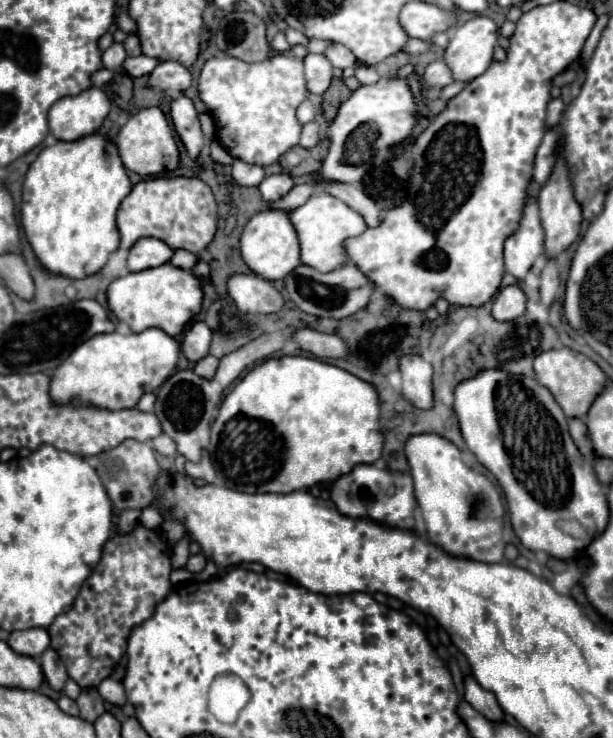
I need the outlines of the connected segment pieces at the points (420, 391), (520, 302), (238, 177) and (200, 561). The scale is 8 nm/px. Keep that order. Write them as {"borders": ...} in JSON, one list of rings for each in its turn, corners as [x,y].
{"borders":[[[[410,354],[400,360],[402,372],[402,396],[420,410],[430,410],[434,406],[432,394],[432,366],[422,360],[422,356]]],[[[506,286],[502,288],[496,298],[494,298],[494,306],[492,306],[492,316],[500,322],[506,320],[514,320],[518,316],[522,316],[526,310],[526,294],[520,290],[520,286]]],[[[232,162],[232,178],[240,186],[258,186],[264,178],[264,168],[246,162]]],[[[194,554],[194,556],[188,558],[188,562],[186,562],[184,568],[186,568],[188,572],[194,572],[194,574],[196,574],[196,572],[200,572],[204,566],[206,566],[206,556],[204,556],[204,554]]]]}

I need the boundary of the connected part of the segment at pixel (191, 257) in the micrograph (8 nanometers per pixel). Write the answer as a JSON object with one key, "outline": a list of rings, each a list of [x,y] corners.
{"outline":[[[176,250],[170,262],[172,262],[174,266],[184,268],[184,270],[192,270],[192,268],[194,268],[194,264],[198,262],[198,256],[196,256],[196,254],[192,254],[192,252],[188,252],[188,250]]]}

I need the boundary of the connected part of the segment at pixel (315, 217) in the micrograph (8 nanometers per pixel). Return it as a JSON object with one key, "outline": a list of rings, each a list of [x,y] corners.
{"outline":[[[314,194],[304,206],[296,208],[290,214],[292,224],[296,226],[300,238],[300,258],[302,264],[312,266],[320,272],[332,272],[348,264],[348,254],[344,250],[344,242],[352,236],[360,236],[368,226],[364,218],[352,210],[346,202],[330,196],[330,194]]]}

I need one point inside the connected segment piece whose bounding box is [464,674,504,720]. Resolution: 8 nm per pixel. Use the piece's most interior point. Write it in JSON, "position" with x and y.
{"position":[484,701]}

